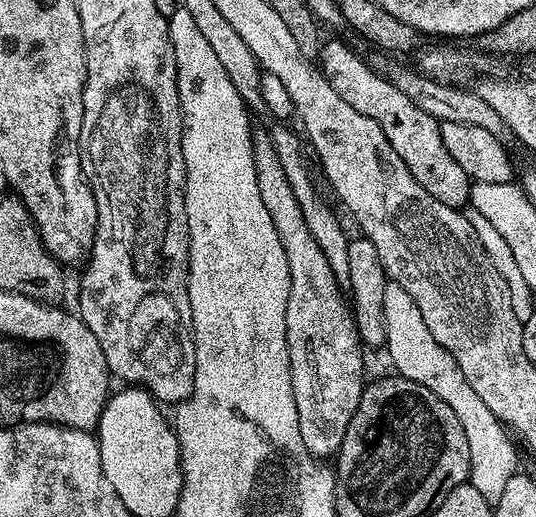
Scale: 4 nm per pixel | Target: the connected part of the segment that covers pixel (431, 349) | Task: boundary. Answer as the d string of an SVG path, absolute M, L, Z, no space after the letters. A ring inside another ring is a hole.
M389 281L385 289L384 306L387 339L385 351L389 353L396 368L394 370L410 381L421 383L421 387L429 387L433 395L453 407L453 415L461 419L461 427L465 427L465 439L469 439L469 483L477 487L477 491L481 491L487 501L499 501L501 493L505 491L505 483L509 483L509 479L520 468L512 434L496 419L493 411L489 411L489 407L481 403L481 395L477 395L477 391L469 387L453 355L449 355L449 351L445 351L445 347L441 347L441 343L433 338L417 303L410 298L409 291L405 291L400 284Z

